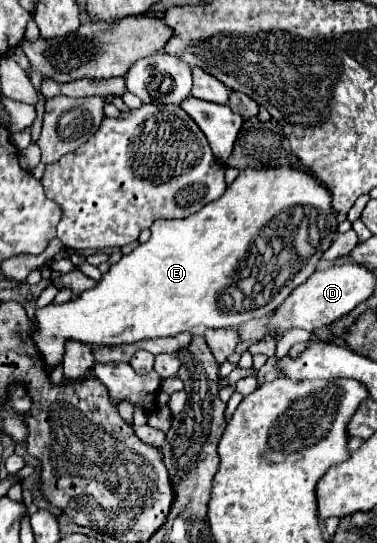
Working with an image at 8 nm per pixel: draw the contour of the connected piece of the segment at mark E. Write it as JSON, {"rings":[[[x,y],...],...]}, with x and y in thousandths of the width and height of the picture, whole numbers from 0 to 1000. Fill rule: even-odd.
{"rings":[[[724,308],[708,315],[650,311],[581,370],[544,378],[528,392],[496,403],[416,403],[401,418],[401,440],[294,488],[252,532],[231,532],[178,558],[135,558],[93,573],[98,606],[77,617],[114,661],[119,683],[135,687],[167,669],[178,628],[294,643],[411,621],[459,621],[496,606],[517,610],[523,602],[629,602],[671,584],[719,580],[782,529],[820,514],[836,499],[836,477],[804,488],[788,510],[751,517],[745,536],[735,536],[745,547],[719,547],[692,569],[645,576],[586,569],[581,540],[629,517],[623,499],[650,481],[660,451],[719,403],[788,378],[846,385],[857,374],[878,374],[873,352],[809,315],[777,308]]]}

